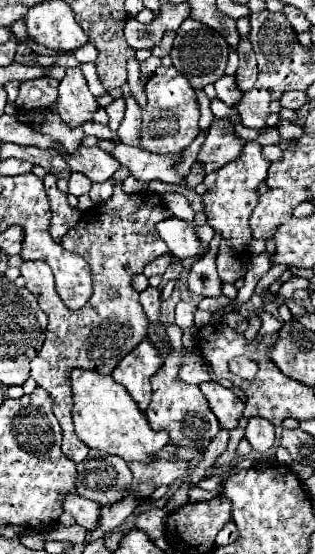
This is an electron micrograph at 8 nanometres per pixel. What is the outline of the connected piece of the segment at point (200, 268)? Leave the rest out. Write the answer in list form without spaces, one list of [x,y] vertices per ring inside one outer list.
[[[219,236],[213,238],[211,242],[211,250],[205,254],[205,258],[197,260],[191,268],[189,268],[189,276],[187,276],[187,284],[189,290],[201,296],[211,296],[211,298],[219,298],[223,296],[221,292],[221,278],[217,274],[217,266],[215,266],[215,256],[217,256],[217,246],[219,246]]]

